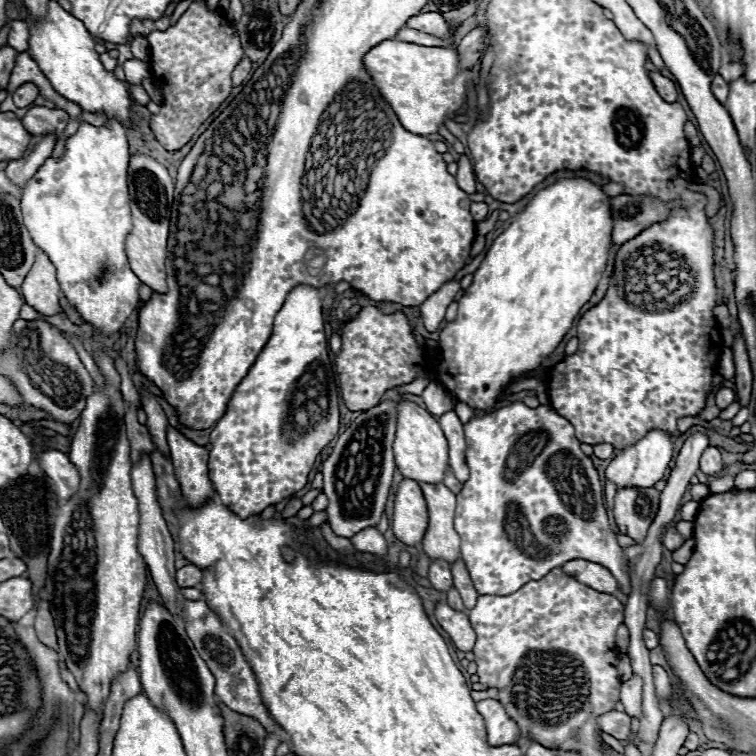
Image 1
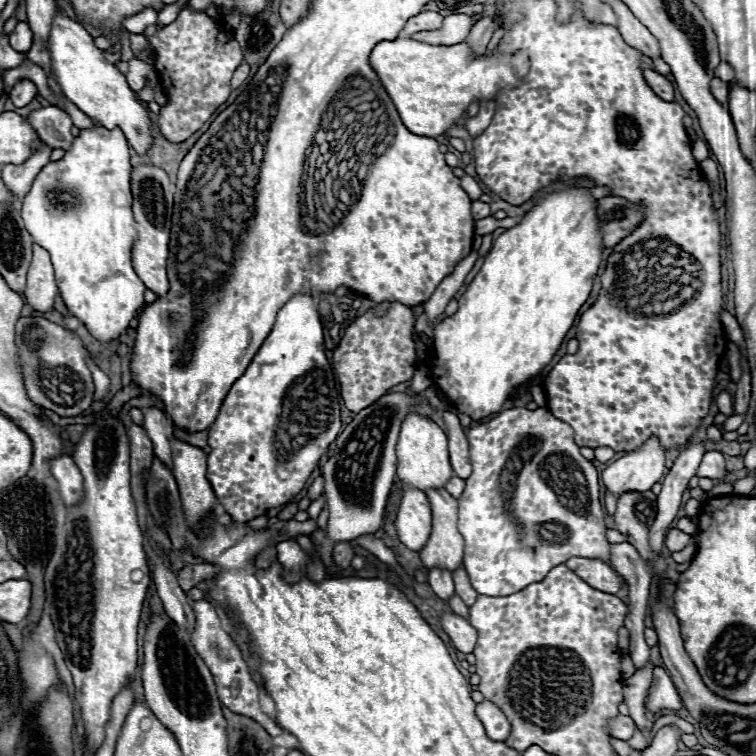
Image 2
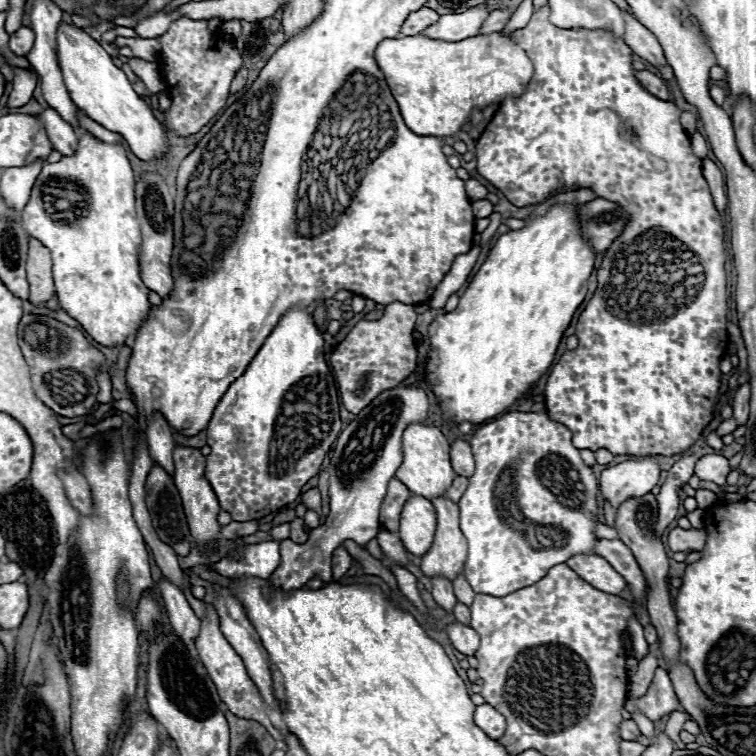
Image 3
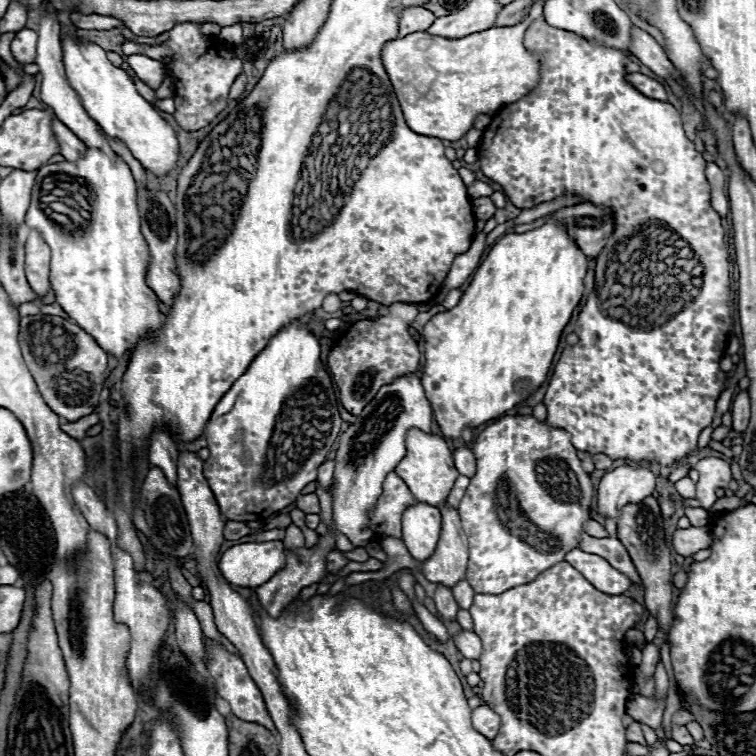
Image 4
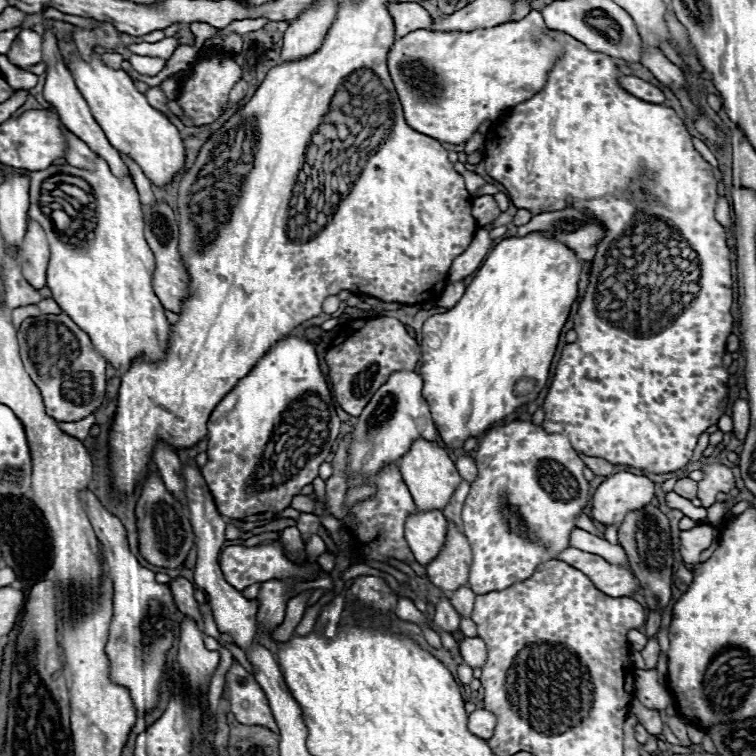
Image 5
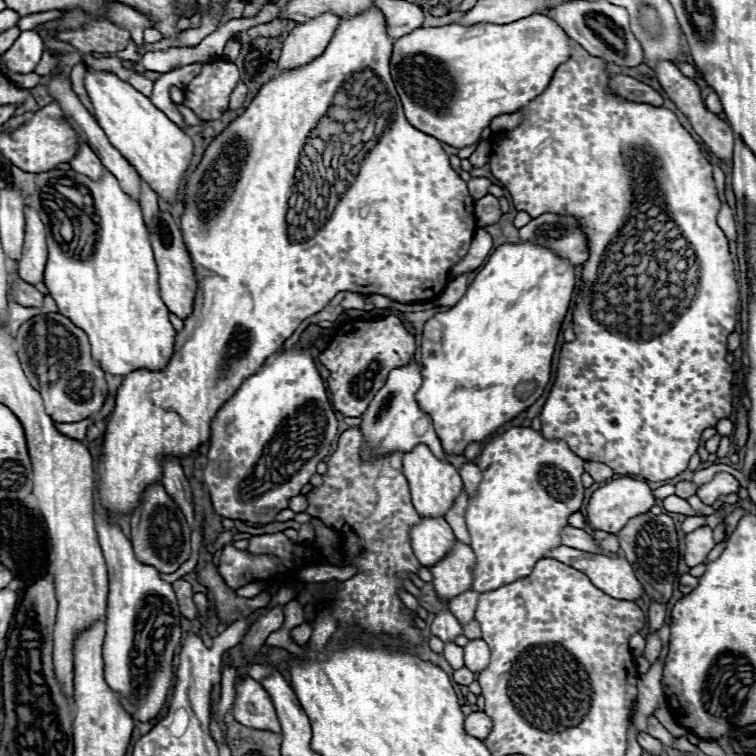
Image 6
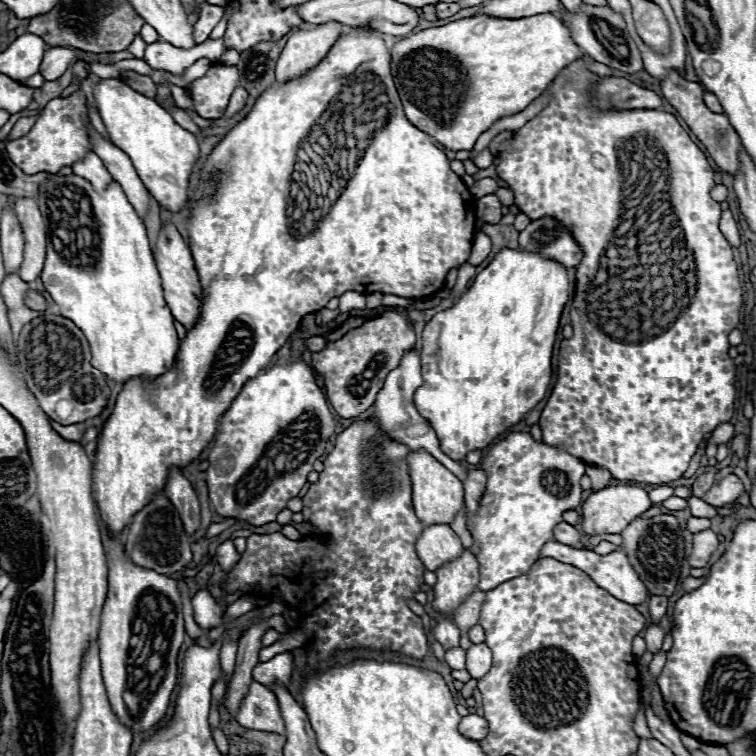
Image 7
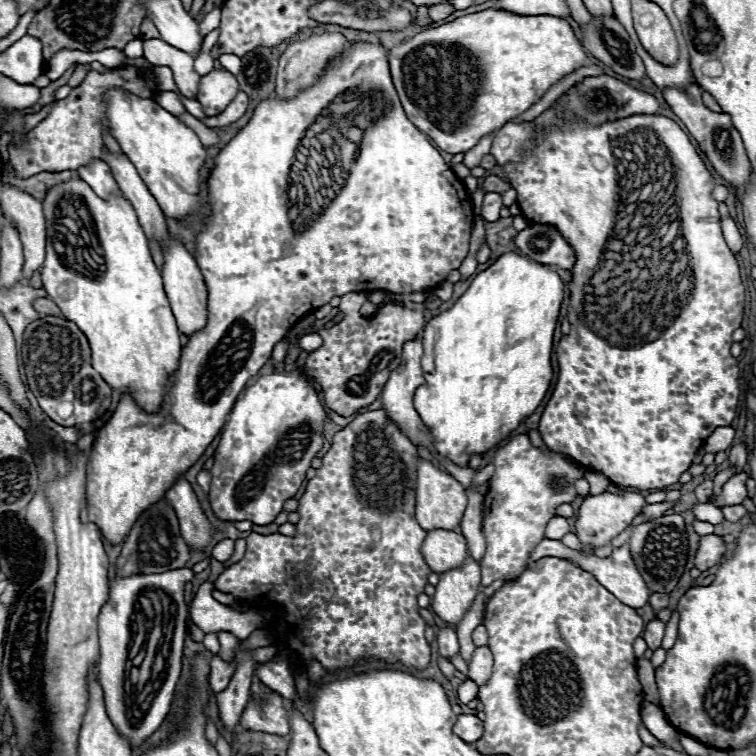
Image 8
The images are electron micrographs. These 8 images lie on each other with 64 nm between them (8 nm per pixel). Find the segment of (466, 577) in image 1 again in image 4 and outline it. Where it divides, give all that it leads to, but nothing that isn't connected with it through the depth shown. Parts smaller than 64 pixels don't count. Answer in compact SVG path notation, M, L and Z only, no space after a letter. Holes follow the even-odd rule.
M460 580L456 586L452 586L452 592L454 592L454 598L456 598L460 608L468 610L472 606L472 600L474 600L476 592L472 592L472 586L466 580Z

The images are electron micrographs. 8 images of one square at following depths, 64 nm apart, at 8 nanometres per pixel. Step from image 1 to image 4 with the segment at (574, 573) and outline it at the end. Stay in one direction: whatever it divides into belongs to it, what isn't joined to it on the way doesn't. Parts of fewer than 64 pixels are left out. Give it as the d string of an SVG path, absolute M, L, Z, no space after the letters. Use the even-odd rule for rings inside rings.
M572 550L566 554L564 560L604 594L618 596L618 594L624 594L632 586L632 582L622 572L612 568L604 558L596 554Z

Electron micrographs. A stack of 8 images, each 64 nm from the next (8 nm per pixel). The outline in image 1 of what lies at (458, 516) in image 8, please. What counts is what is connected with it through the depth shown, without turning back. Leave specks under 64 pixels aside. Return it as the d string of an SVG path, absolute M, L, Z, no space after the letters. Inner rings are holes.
M398 400L394 456L396 456L396 466L404 478L412 478L416 482L426 482L426 484L436 484L442 482L444 478L444 472L448 468L448 444L444 432L436 422L436 418L416 402Z

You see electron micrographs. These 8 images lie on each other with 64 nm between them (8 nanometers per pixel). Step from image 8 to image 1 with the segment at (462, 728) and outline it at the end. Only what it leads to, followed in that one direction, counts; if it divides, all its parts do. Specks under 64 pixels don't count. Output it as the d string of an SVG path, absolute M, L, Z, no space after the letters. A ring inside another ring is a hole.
M486 698L476 702L476 708L486 720L488 744L502 746L502 744L516 744L518 740L522 740L518 724L506 714L506 708L500 704L500 700Z

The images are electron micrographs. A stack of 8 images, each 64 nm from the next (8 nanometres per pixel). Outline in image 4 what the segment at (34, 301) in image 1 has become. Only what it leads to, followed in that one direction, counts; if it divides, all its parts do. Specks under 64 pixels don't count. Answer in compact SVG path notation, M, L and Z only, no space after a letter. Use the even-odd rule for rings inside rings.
M30 232L26 240L26 278L36 296L50 290L50 248L38 232Z

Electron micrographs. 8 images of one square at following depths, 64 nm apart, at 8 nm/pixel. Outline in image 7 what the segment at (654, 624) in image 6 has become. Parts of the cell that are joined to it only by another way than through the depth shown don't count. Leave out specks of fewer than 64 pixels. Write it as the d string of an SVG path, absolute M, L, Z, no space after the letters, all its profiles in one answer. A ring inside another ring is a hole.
M650 596L650 618L654 624L660 624L662 616L666 614L666 606L668 606L668 600L664 596Z

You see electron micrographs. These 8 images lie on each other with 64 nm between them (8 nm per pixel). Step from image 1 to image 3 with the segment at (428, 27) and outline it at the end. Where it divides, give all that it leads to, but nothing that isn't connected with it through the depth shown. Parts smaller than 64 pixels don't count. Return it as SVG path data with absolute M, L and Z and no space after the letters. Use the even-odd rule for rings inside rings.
M420 8L418 12L412 12L412 14L406 18L406 22L402 24L402 36L416 36L416 34L420 34L424 28L436 24L438 18L440 18L440 16L438 16L434 10L430 10L430 8Z

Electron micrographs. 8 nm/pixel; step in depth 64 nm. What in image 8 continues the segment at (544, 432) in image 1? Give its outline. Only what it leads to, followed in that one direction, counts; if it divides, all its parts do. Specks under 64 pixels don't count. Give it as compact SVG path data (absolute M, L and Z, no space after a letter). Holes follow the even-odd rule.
M526 434L512 436L504 446L494 450L492 458L494 474L490 488L484 496L482 534L486 538L486 554L480 560L482 586L490 586L494 580L508 580L520 576L530 564L530 552L544 540L544 528L548 520L556 516L560 504L572 504L578 498L574 482L584 476L584 468L572 458L534 448Z

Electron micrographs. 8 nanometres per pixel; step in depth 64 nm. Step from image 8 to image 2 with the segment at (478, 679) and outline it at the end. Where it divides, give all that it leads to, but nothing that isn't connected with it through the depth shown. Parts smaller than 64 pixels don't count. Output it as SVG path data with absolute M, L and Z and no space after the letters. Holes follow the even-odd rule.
M442 612L440 622L442 622L444 632L450 636L452 644L456 646L456 650L460 650L464 654L470 654L474 650L478 634L476 634L476 630L470 626L470 622L466 618L456 616L452 612Z

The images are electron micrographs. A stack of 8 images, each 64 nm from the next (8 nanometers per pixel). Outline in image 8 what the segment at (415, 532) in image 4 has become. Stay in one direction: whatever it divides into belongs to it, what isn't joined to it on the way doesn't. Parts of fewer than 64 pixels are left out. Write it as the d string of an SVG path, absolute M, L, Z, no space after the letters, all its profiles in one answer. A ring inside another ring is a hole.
M442 528L428 530L420 552L432 572L444 572L450 568L458 568L468 556L464 536L452 530L442 530Z

